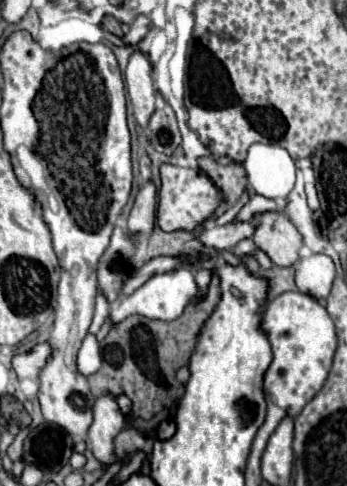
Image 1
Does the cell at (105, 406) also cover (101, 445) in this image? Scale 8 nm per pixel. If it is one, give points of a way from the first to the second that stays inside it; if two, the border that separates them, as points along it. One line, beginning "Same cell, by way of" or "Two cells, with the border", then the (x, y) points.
Same cell, by way of (95, 436)

